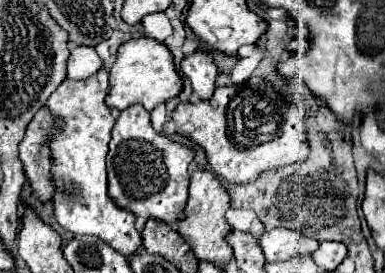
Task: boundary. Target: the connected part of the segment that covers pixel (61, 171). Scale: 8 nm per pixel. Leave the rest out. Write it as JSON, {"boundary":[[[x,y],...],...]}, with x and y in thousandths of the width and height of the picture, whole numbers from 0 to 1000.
{"boundary":[[[257,253],[216,297],[169,289],[117,385],[138,436],[158,451],[158,473],[138,480],[122,524],[138,590],[127,619],[132,678],[143,685],[138,766],[143,802],[164,839],[190,861],[252,861],[299,919],[335,941],[366,905],[366,853],[351,839],[351,788],[294,744],[278,700],[273,575],[283,553],[288,473],[299,458],[299,436],[273,385],[278,311],[273,253]]]}

